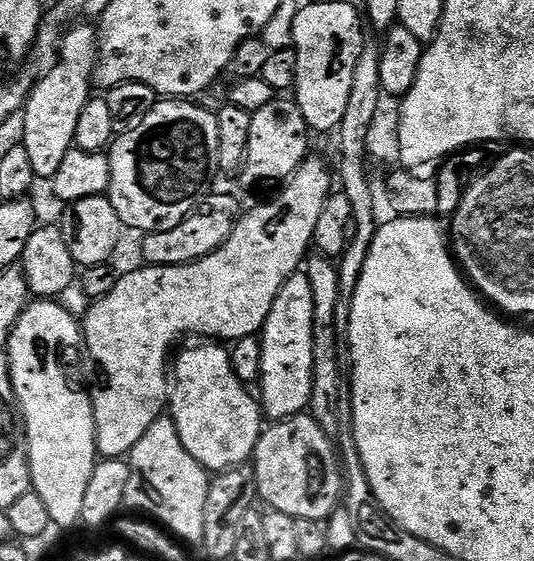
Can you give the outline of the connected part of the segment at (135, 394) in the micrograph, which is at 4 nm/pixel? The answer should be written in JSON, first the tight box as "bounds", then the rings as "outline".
{"bounds":[81,160,333,458],"outline":[[[304,160],[294,176],[282,185],[276,200],[259,204],[252,212],[244,211],[235,223],[233,234],[213,254],[192,264],[177,266],[142,266],[132,272],[123,272],[117,286],[107,296],[90,305],[87,317],[81,320],[81,340],[87,343],[87,352],[103,371],[99,389],[93,392],[91,404],[95,407],[95,446],[103,458],[123,458],[130,453],[141,434],[164,415],[169,404],[169,360],[167,351],[182,336],[210,338],[215,342],[234,342],[262,333],[263,324],[273,310],[273,302],[289,277],[304,267],[315,239],[317,218],[328,196],[333,191],[333,172],[323,160]]]}

